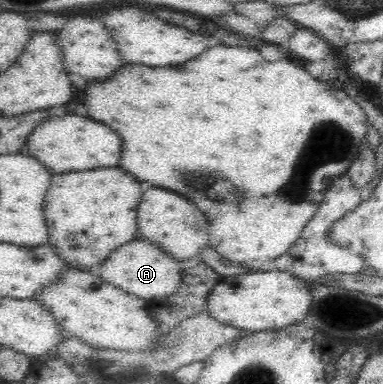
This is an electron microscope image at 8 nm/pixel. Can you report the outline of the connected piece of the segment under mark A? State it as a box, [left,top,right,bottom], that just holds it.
[96,240,184,304]

